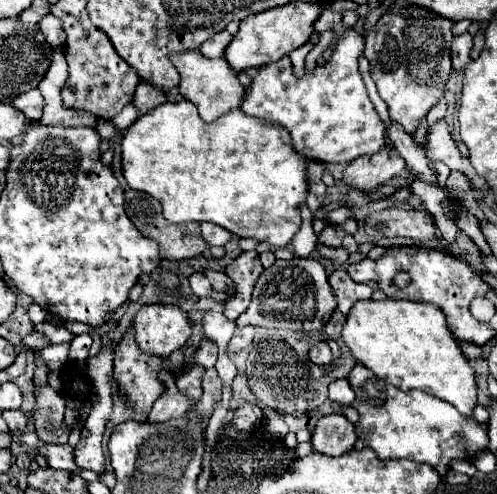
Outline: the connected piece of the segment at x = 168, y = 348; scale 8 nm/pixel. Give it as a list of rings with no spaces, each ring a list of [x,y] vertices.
[[[142,304],[134,318],[136,344],[146,354],[170,356],[186,346],[192,324],[178,304]]]

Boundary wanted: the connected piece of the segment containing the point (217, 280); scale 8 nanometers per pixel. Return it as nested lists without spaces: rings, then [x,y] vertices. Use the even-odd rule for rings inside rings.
[[[204,268],[202,272],[204,272],[204,276],[208,276],[214,290],[230,290],[230,294],[234,294],[234,284],[224,272],[214,270],[214,268]]]

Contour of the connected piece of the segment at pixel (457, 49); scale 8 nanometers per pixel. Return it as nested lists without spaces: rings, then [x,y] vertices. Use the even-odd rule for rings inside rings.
[[[466,32],[462,36],[456,36],[452,42],[452,66],[456,70],[466,70],[466,66],[472,62],[470,50],[472,50],[472,36]]]

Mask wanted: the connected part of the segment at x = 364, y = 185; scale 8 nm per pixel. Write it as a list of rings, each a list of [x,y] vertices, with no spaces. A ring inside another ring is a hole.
[[[384,148],[380,154],[362,156],[350,162],[342,172],[342,182],[354,190],[372,192],[372,188],[388,184],[388,180],[392,180],[392,176],[396,176],[400,170],[404,170],[404,166],[406,164],[398,156],[398,152]]]

